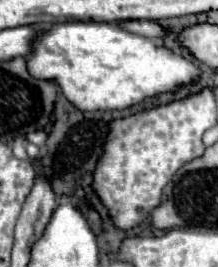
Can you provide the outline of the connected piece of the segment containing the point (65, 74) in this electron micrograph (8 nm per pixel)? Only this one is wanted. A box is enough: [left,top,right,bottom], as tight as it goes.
[27,22,199,110]

